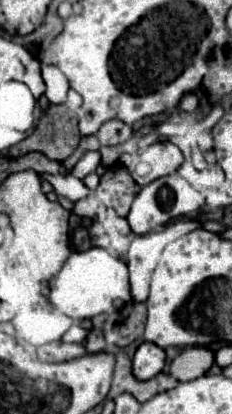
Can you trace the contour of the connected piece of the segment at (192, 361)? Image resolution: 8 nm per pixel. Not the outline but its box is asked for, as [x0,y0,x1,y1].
[166,347,214,381]

